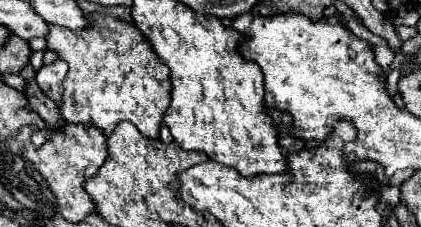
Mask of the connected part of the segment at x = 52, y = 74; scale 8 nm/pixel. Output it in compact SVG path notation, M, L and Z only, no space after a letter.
M58 59L58 61L50 63L50 65L42 65L42 67L40 67L40 71L36 73L36 83L38 83L38 87L40 87L52 101L60 103L60 101L62 101L62 95L60 95L60 93L54 93L54 85L60 85L60 83L64 81L66 73L68 73L66 61Z

